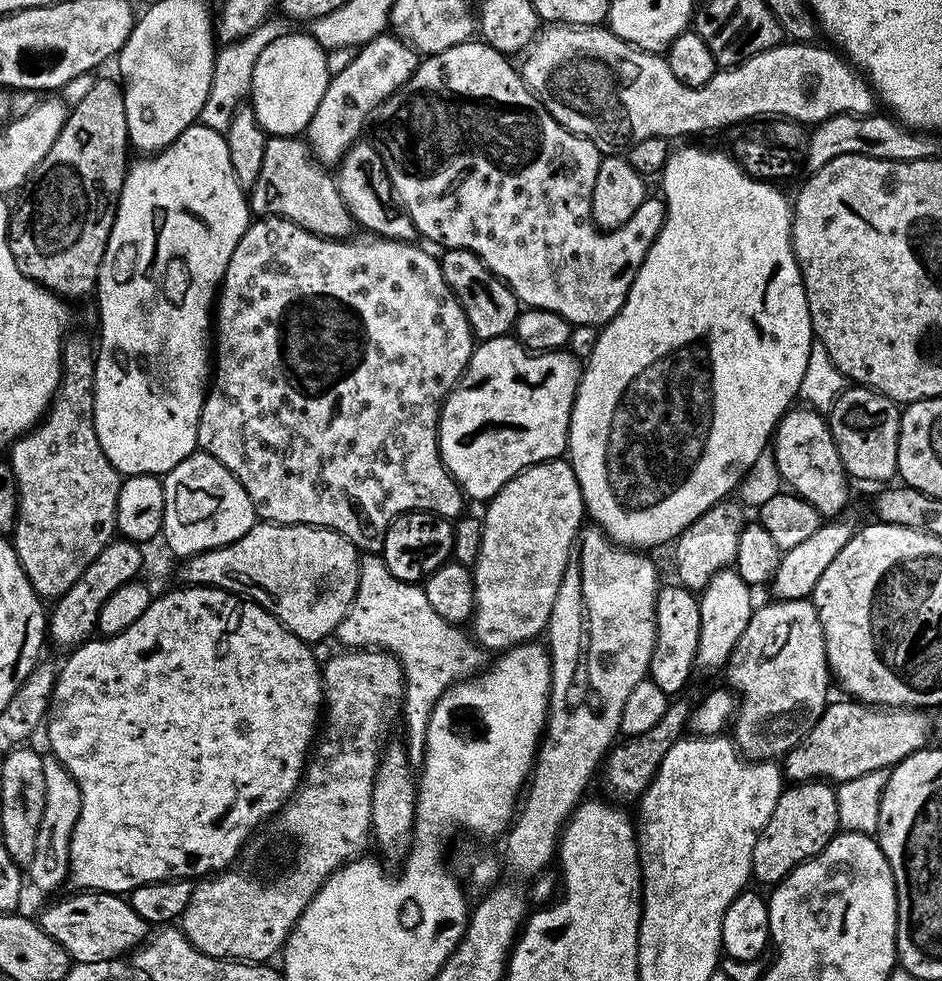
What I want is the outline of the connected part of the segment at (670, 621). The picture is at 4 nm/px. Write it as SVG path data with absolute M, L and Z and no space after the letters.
M683 586L676 588L661 587L656 599L656 641L650 658L648 676L669 698L675 697L688 684L692 672L696 668L696 651L698 650L698 634L700 633L700 601Z

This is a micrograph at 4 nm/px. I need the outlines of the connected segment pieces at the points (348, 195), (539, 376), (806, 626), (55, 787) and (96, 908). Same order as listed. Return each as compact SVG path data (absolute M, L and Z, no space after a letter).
M357 142L344 155L334 175L336 185L350 210L353 221L364 227L368 234L382 236L386 240L411 241L417 235L408 213L402 210L402 205L396 193L392 191L392 183L384 169L382 158L371 143Z
M511 335L482 340L473 347L466 370L440 406L438 422L440 457L469 501L487 502L523 468L565 455L570 414L576 401L581 371L581 361L571 352L531 353Z
M811 599L777 600L772 604L764 604L753 611L746 630L742 630L742 638L738 638L738 646L732 648L726 668L727 683L738 697L734 723L730 728L730 736L740 755L749 760L771 760L783 758L818 722L830 703L828 697L828 680L830 669L826 658L826 646L822 626L818 622L816 608Z
M44 756L44 773L46 774L46 810L42 810L42 822L38 825L38 846L34 846L34 858L26 865L26 876L40 892L52 892L68 880L70 866L70 838L82 810L82 794L78 782L58 762L55 756Z
M76 890L73 893L73 896L64 896L61 900L54 901L49 908L41 910L40 916L38 915L40 928L46 930L46 934L50 934L50 938L54 938L58 946L62 946L62 950L66 950L66 954L73 962L102 962L103 960L116 962L119 956L127 957L148 939L150 925L142 918L138 918L138 914L134 914L134 910L123 895L87 890Z

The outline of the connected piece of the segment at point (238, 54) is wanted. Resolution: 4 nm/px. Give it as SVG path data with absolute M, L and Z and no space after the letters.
M269 18L259 24L250 34L246 34L240 40L225 43L217 51L214 62L214 78L210 82L210 94L206 94L206 102L200 111L199 123L215 132L230 130L230 118L234 118L234 110L249 99L254 78L254 62L258 62L258 54L274 42L282 34L282 27L276 18Z

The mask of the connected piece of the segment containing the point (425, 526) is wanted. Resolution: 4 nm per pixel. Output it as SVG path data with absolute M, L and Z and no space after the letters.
M407 512L402 514L390 526L384 535L382 555L390 574L394 578L411 584L420 584L434 570L452 560L454 546L453 521L447 516L436 516L432 512Z

